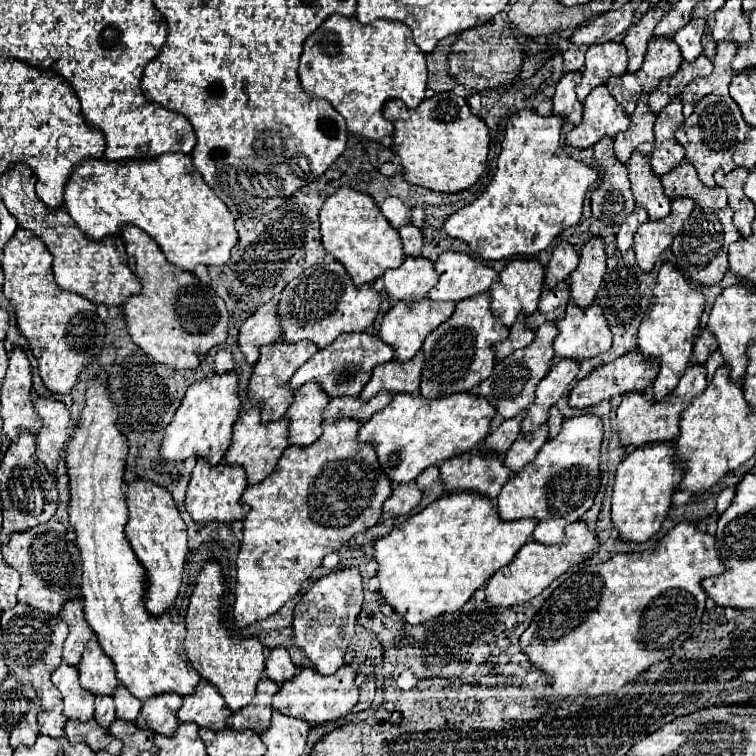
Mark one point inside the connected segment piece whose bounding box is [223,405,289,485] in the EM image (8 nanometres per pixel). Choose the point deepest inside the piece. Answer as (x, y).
(257, 446)

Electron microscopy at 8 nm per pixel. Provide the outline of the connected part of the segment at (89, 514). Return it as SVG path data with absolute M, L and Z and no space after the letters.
M99 373L93 381L87 383L85 393L85 407L79 415L79 421L73 425L73 433L65 447L65 463L69 475L69 523L77 535L77 547L81 551L81 569L83 569L83 613L87 623L93 627L105 655L111 657L117 669L117 679L125 685L137 699L147 701L159 693L179 693L189 695L199 683L199 673L191 667L185 651L185 623L173 623L169 611L159 617L153 617L145 609L145 587L147 575L145 567L133 553L123 529L127 523L127 501L125 501L125 487L123 487L123 471L125 471L125 457L127 457L127 439L117 429L117 405L107 395L107 375Z

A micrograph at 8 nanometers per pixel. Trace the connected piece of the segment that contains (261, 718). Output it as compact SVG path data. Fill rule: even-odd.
M261 677L259 685L257 685L257 693L251 699L249 705L245 705L243 709L239 709L237 713L233 713L227 719L227 725L231 729L253 729L257 733L261 733L263 729L267 729L269 719L271 719L271 697L279 691L279 685L267 677Z

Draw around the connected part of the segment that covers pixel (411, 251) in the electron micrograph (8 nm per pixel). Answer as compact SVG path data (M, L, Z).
M409 223L409 225L403 225L399 229L399 233L401 233L403 245L405 245L405 255L421 255L421 247L423 247L421 231Z

